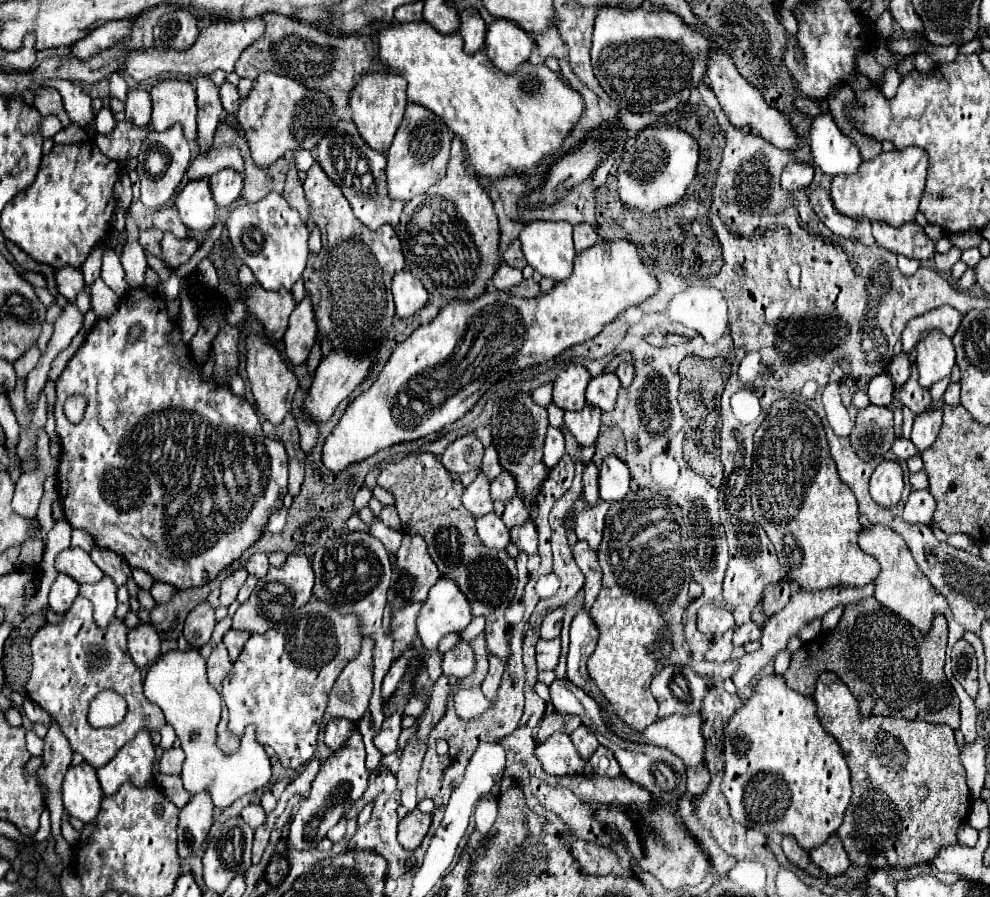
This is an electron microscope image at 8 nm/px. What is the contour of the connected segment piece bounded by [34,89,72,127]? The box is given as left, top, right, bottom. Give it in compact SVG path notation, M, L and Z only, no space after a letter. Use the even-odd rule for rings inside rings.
M42 89L42 91L38 91L34 105L36 105L36 109L42 115L56 115L64 127L70 127L72 125L72 121L68 119L68 115L64 111L62 95L56 89Z

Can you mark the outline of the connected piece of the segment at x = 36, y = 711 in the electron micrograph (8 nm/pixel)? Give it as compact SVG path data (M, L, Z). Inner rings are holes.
M29 698L23 703L23 715L33 723L41 723L48 727L52 724L50 715Z

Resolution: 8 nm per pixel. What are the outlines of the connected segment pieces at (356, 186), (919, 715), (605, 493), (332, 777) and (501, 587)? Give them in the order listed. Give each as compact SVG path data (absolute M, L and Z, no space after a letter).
M338 121L334 127L330 127L330 131L320 139L316 147L316 163L340 187L344 197L350 201L354 215L368 229L378 229L384 223L394 227L398 225L404 203L392 201L386 195L386 155L368 147L368 143L364 143L352 121Z
M868 599L868 603L860 603L860 607L848 607L834 631L820 633L792 655L784 681L792 691L812 697L818 677L822 673L836 673L854 697L872 693L878 703L878 715L944 723L958 731L958 699L944 677L946 641L948 627L942 615L936 615L932 631L922 635L876 599Z
M606 457L600 467L600 497L608 503L616 503L630 491L628 467L618 457Z
M354 723L352 733L350 733L348 741L344 743L344 747L340 747L338 751L334 751L334 757L328 757L328 759L320 765L320 771L318 771L318 775L316 775L316 779L314 779L314 783L312 783L310 795L308 795L304 801L300 801L298 813L294 815L292 825L290 825L290 837L288 837L288 847L290 847L290 849L294 849L294 851L314 849L314 847L326 837L326 833L340 821L340 817L346 815L346 813L354 807L354 803L358 803L358 801L362 799L362 795L364 795L364 791L366 791L366 787L368 787L368 775L370 775L370 773L366 771L366 767L364 767L364 759L366 759L366 753L364 753L362 733L360 733L360 729L358 729L356 723Z
M420 453L408 455L400 463L386 465L378 475L378 485L394 495L402 531L408 535L420 535L426 541L430 557L438 565L440 573L460 587L460 591L468 597L474 615L486 617L488 651L506 665L512 651L508 645L504 611L516 593L516 563L506 551L488 551L488 547L480 543L474 519L460 503L460 495L464 491L462 483L450 477L436 455Z

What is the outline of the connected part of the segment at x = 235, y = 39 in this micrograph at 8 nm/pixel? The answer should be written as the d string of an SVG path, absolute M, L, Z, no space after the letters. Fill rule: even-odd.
M254 21L250 25L242 23L212 23L210 27L206 27L200 37L196 39L196 43L190 47L190 51L164 51L164 49L134 49L130 51L130 55L126 57L126 61L120 67L120 73L126 77L132 77L134 81L144 81L150 77L156 77L164 71L170 73L180 73L180 75L188 75L188 77L196 77L196 75L212 75L214 71L224 71L224 73L232 73L234 71L234 63L238 61L238 57L242 55L242 51L246 47L250 47L252 43L256 43L262 35L264 35L264 23L262 21Z

